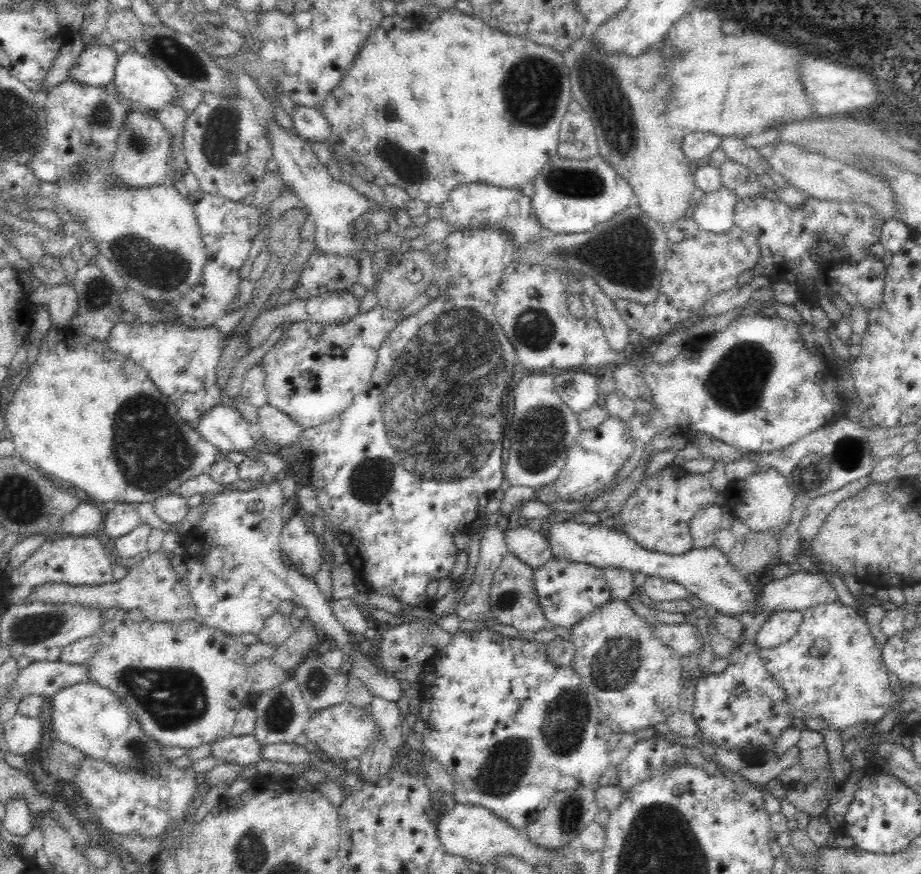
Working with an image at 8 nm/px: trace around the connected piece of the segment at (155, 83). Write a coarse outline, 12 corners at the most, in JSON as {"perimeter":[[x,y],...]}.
{"perimeter":[[132,48],[118,53],[111,86],[156,112],[181,93]]}

